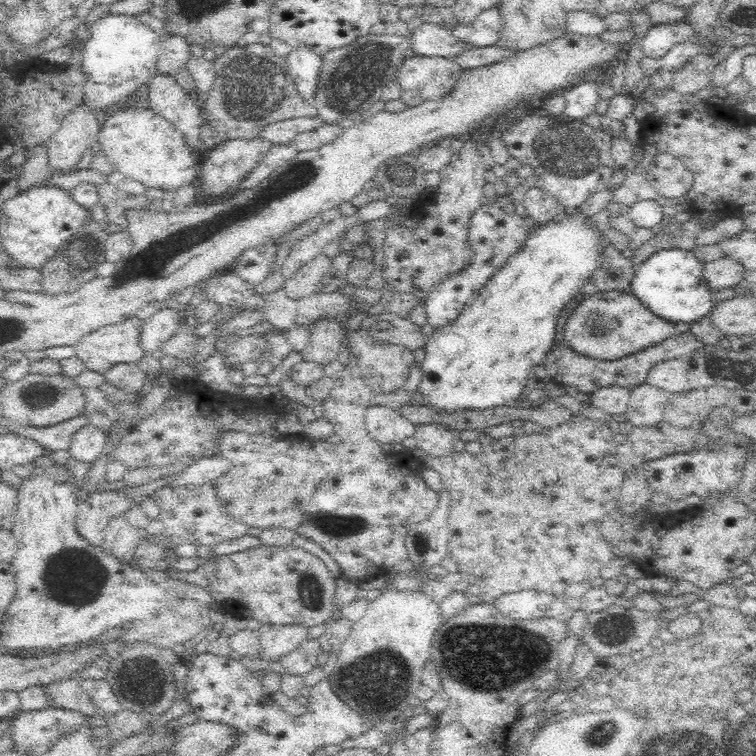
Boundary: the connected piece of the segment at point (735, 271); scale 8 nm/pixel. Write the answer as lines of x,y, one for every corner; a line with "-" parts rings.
722,257
703,266
702,275
708,283
708,289
715,292
722,288
732,288
744,283
744,266
730,259

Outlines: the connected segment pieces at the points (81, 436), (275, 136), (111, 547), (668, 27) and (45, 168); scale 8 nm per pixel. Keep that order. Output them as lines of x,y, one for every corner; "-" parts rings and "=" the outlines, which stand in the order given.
88,424
72,434
71,442
67,448
70,456
77,461
92,464
102,457
107,436
103,429
=
318,116
315,118
301,117
272,122
268,126
262,127
259,136
274,145
288,145
291,140
303,132
308,132
317,129
320,126
326,125
=
125,515
110,520
103,531
103,550
114,558
130,560
136,553
143,532
133,528
=
686,20
653,25
643,38
644,57
663,58
673,45
687,42
694,34
694,27
=
38,144
26,154
26,162
22,164
22,174
20,174
20,180
18,180
18,193
42,185
53,175
74,172
73,170
62,171
60,172
58,169
50,167
46,145

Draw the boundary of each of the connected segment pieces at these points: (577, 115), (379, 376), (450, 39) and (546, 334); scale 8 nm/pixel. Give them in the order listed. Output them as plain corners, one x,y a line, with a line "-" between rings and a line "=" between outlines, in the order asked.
580,82
574,88
564,91
566,107
562,117
579,121
589,115
595,115
595,106
599,100
599,86
595,82
=
362,330
350,334
350,351
354,355
355,363
360,369
360,374
366,385
373,392
392,392
395,386
402,386
407,382
409,369
414,363
413,351
402,344
390,344
389,342
376,340
366,335
=
422,23
411,29
407,36
412,40
411,49
416,56
449,59
462,55
469,48
467,44
457,40
444,25
434,23
=
567,211
565,214
560,214
556,216
554,220
542,225
534,225
534,230
530,232
530,236
524,240
522,244
522,249
518,250
516,254
512,254
508,258
508,262
490,276
490,280
478,292
476,300
466,303
466,306
462,309
462,312
453,320
448,326
444,328
438,328
434,331
432,336
427,338
425,348
424,360
420,363
422,370
422,380
417,386
417,391
419,394
419,400
417,405
428,404
435,408
440,414
452,414
452,412
458,412
458,410
486,410
486,408
496,408
496,406
507,406
515,404
518,396
525,390
525,386
528,384
528,379
530,376
530,371
534,367
541,367
543,361
545,360
546,354
552,350
555,345
556,338
556,320
558,320
558,315
564,307
570,302
570,300
578,297
582,292
582,284
586,280
590,280
592,273
596,271
601,271
604,266
604,260
599,258
599,252
601,248
608,242
605,236
596,229
595,226
591,224
586,224
587,218
580,217
579,214
573,214

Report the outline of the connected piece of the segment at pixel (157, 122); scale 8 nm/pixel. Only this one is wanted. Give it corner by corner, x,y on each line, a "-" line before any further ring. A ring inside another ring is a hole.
130,105
109,116
97,134
96,144
106,153
113,170
142,182
146,188
172,192
186,184
197,185
201,159
186,146
183,134
150,107
142,110

